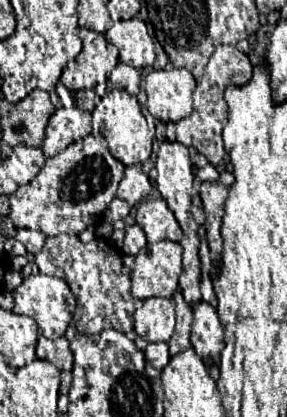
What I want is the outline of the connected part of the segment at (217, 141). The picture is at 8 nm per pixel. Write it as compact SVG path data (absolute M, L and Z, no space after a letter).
M217 46L209 58L205 74L193 92L193 112L191 116L177 122L177 142L183 146L193 146L199 154L203 154L209 164L223 166L227 162L227 152L223 148L221 130L227 124L227 102L223 92L227 86L245 86L251 80L253 66L249 64L247 54L239 52L235 46Z

